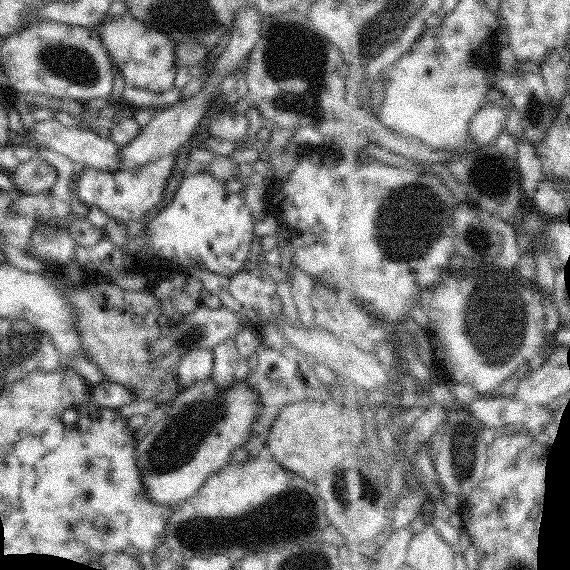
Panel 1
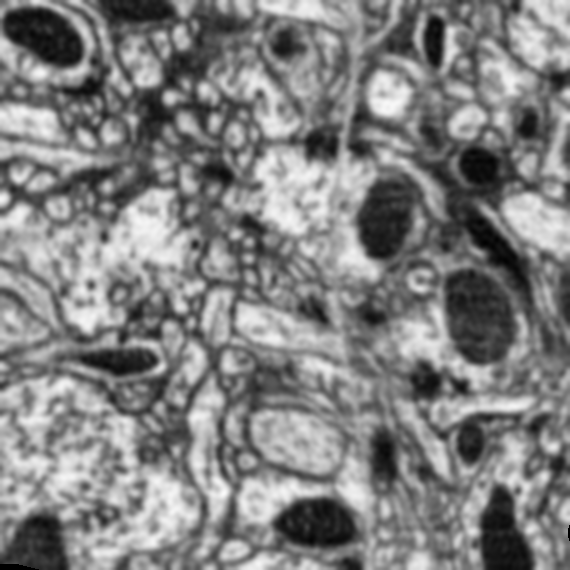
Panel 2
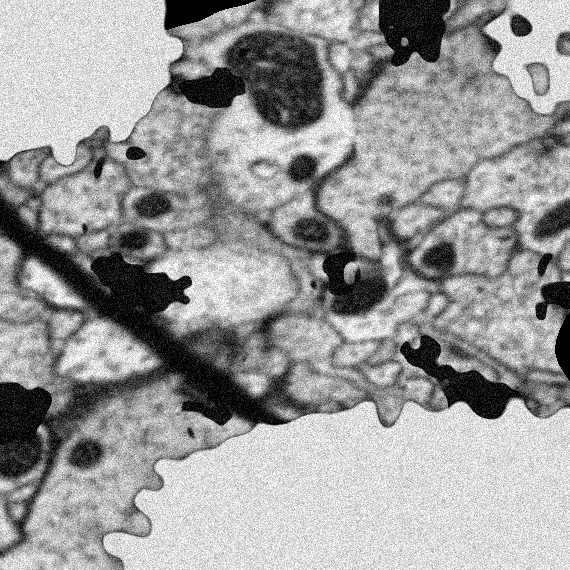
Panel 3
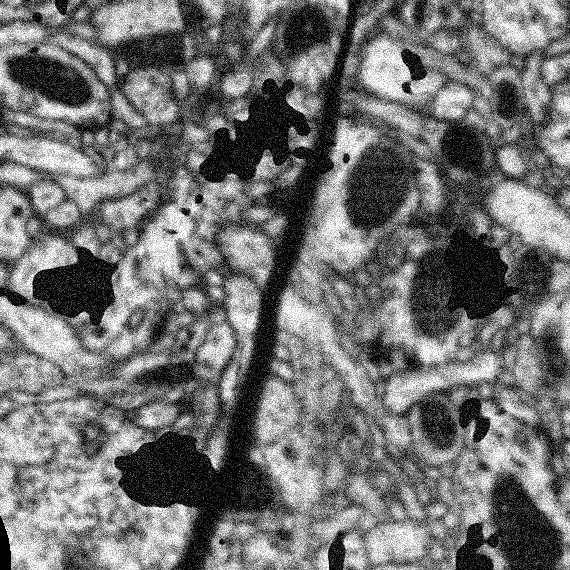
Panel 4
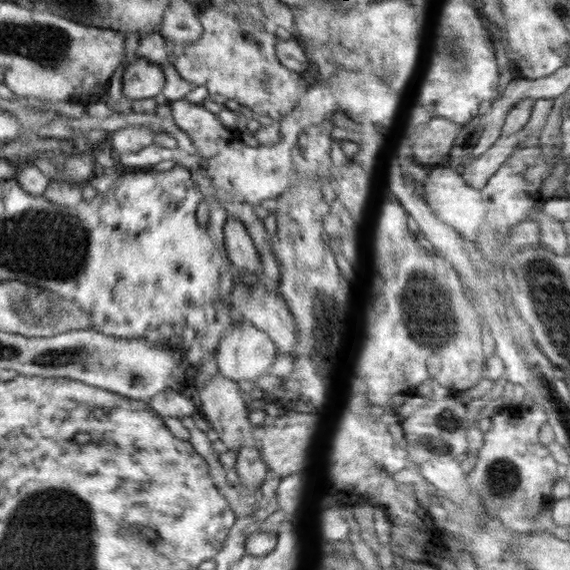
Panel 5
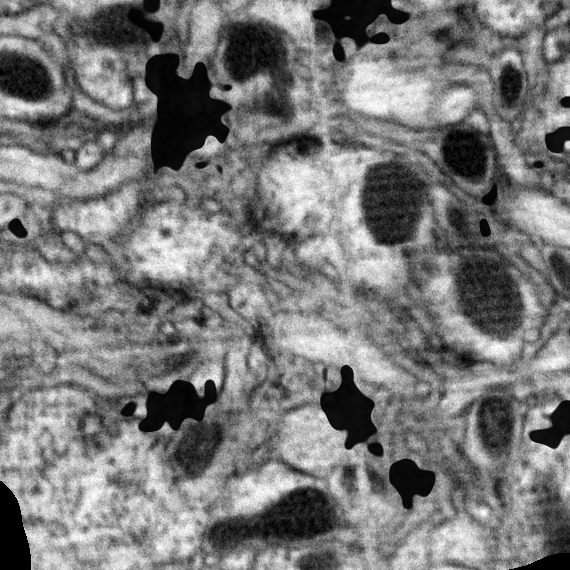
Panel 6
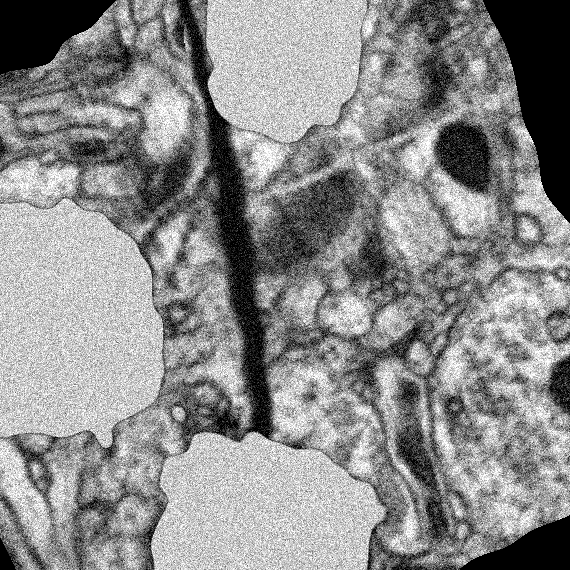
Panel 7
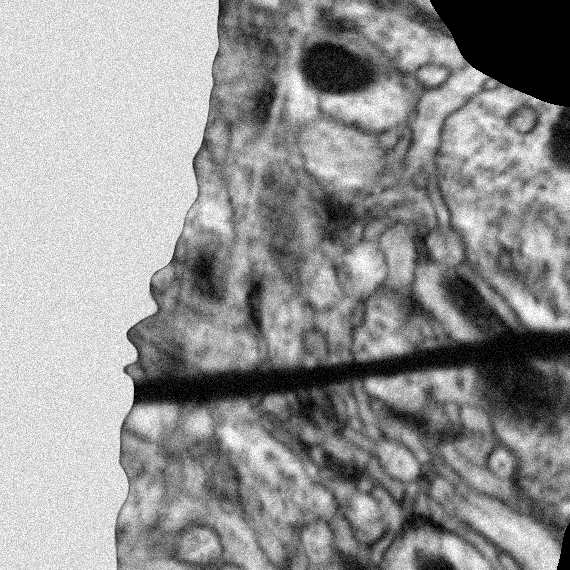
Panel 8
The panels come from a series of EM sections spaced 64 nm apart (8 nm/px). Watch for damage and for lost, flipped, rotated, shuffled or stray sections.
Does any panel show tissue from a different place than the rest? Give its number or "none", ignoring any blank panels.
3

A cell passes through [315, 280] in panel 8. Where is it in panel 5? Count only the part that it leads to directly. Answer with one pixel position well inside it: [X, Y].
[268, 312]

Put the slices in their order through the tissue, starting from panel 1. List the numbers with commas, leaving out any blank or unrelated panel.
1, 6, 4, 2, 8, 7, 5

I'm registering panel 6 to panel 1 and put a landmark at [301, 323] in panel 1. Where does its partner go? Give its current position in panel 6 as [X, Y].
[306, 326]

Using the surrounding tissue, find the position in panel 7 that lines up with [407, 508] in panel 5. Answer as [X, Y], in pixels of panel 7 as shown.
[422, 25]

